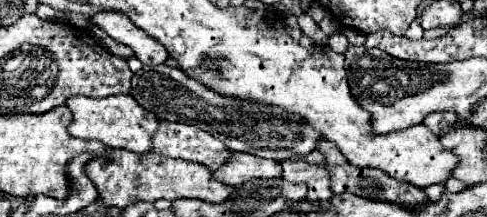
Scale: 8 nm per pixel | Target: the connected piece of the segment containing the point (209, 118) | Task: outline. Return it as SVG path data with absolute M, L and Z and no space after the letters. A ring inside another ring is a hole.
M164 63L142 67L138 73L134 73L130 95L158 119L194 125L222 141L230 151L242 151L256 157L282 161L292 155L308 155L318 147L318 141L322 139L322 133L310 127L308 121L304 121L304 117L296 113L288 113L282 107L274 107L268 103L254 103L218 95L204 83L190 79L184 71L168 67Z

